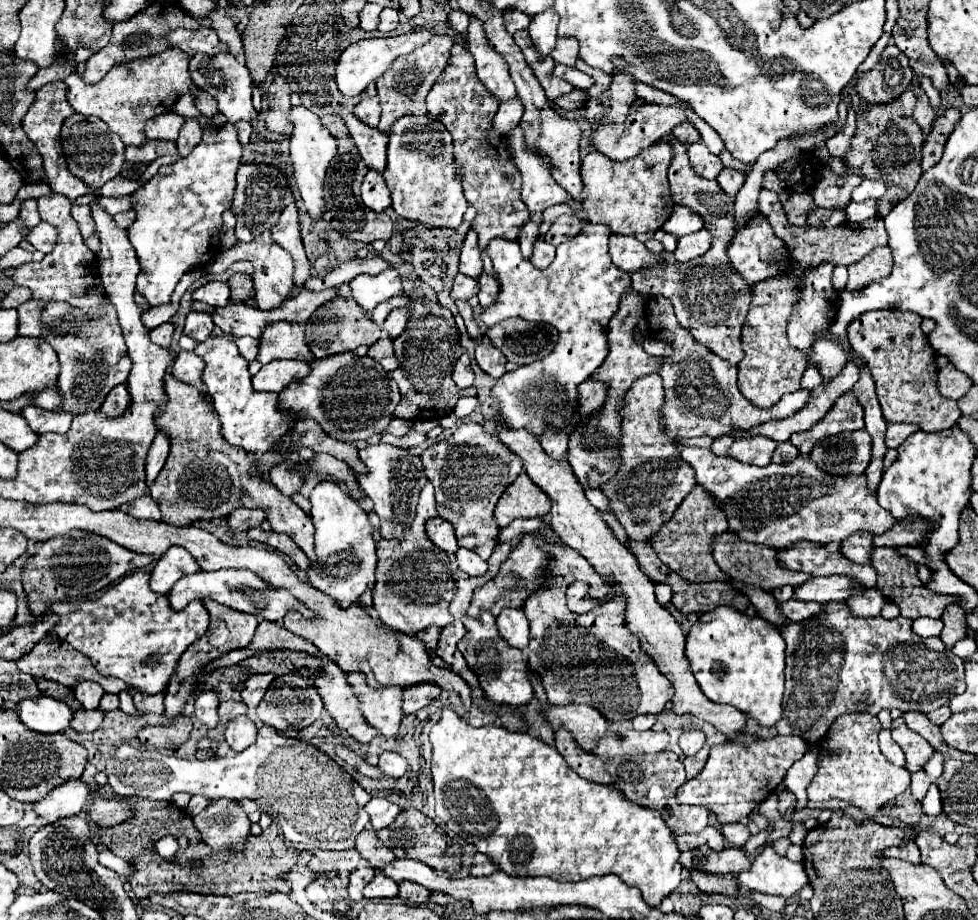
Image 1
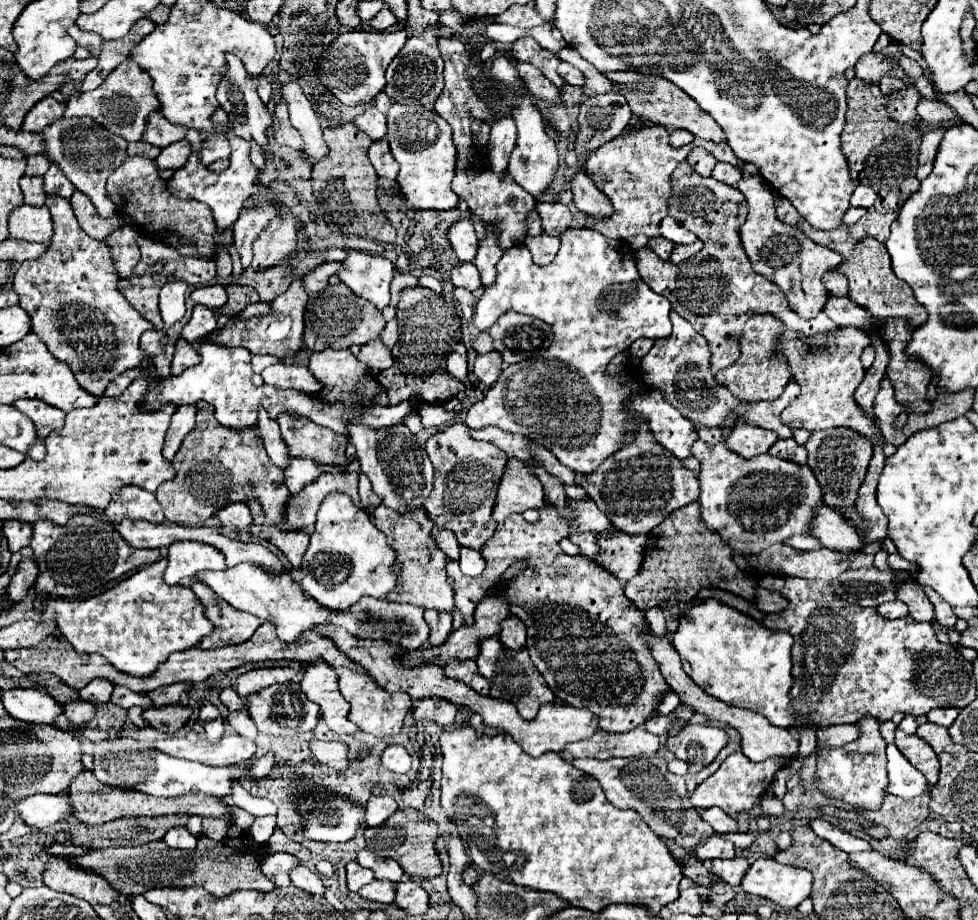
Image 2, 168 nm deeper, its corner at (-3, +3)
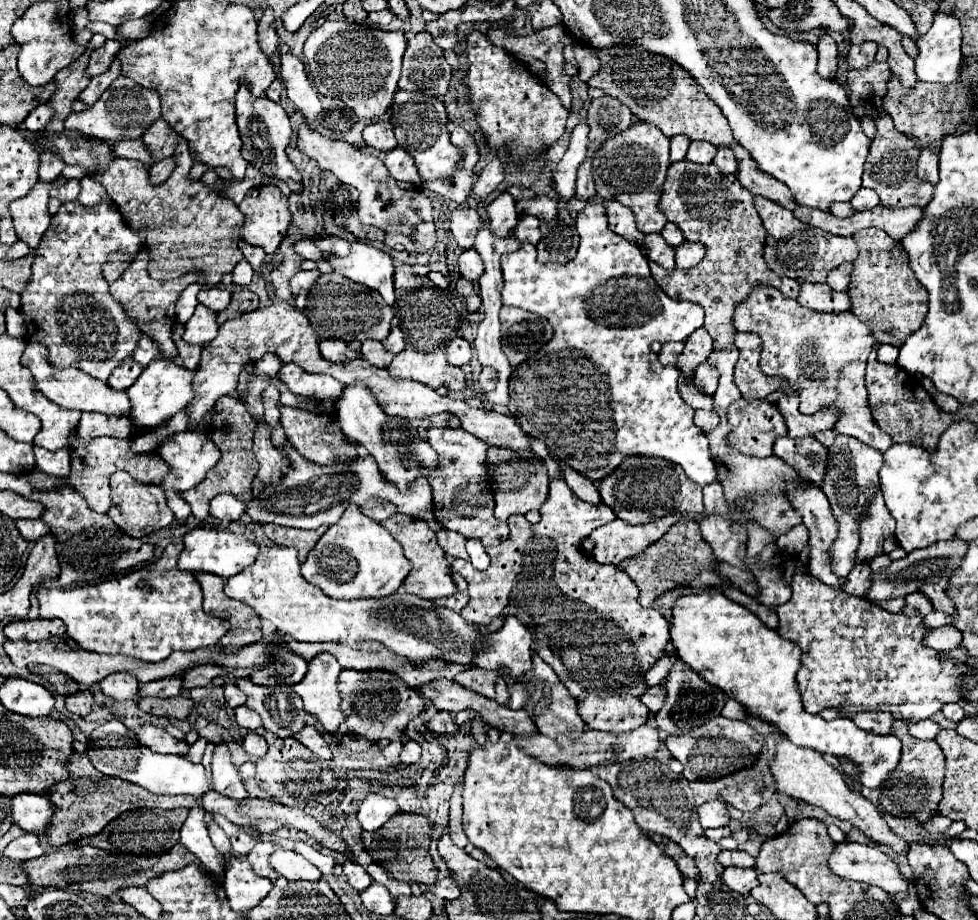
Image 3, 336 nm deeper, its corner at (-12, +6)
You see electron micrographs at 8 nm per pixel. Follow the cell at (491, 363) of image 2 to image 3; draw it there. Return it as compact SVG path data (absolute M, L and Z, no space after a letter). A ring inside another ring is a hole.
M483 367L481 375L479 375L479 385L483 387L483 391L493 391L497 385L497 373L491 367Z

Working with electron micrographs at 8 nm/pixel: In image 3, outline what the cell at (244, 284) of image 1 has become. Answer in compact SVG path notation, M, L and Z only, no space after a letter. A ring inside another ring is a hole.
M241 289L241 291L235 291L233 293L231 305L225 311L219 311L217 313L217 321L219 323L225 323L227 319L241 317L243 313L255 311L255 309L259 309L259 297L257 297L257 293L253 293L249 289Z

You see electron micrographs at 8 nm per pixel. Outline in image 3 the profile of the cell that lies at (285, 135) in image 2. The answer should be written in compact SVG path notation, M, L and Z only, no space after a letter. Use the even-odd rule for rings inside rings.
M307 125L299 127L297 145L305 155L315 159L321 169L331 171L339 181L359 189L359 209L357 209L359 219L365 225L381 227L387 233L385 235L387 247L403 245L403 249L409 253L425 253L433 247L435 223L433 223L433 215L431 215L431 201L421 189L395 181L389 175L389 171L381 159L353 149L345 141L335 141L335 139L323 137L323 135L311 131Z

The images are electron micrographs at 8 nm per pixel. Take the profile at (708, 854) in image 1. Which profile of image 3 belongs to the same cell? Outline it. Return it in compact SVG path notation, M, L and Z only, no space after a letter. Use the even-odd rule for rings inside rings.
M727 867L723 871L723 881L725 885L729 885L729 889L741 895L747 895L753 887L759 885L755 869L739 869L739 867Z

